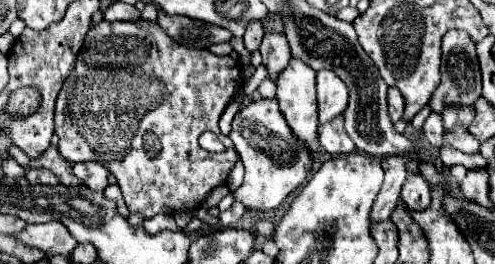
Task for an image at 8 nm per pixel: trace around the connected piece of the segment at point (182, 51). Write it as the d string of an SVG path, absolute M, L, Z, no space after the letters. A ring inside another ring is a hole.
M138 20L138 22L116 22L114 24L114 42L110 36L110 46L120 46L120 34L124 36L122 48L132 46L132 62L128 64L122 50L122 64L118 54L116 66L116 50L114 50L114 66L106 68L100 64L102 46L104 46L104 32L90 36L86 46L86 70L78 68L62 86L58 100L56 100L56 134L60 136L60 154L70 162L98 162L104 164L110 174L116 178L118 186L122 188L124 200L130 212L142 212L146 218L152 218L160 212L176 214L176 212L194 212L206 200L206 196L216 186L224 186L232 166L236 164L236 150L228 136L222 136L218 128L218 120L226 106L232 102L236 94L236 86L242 86L242 66L232 56L216 56L210 50L190 50L186 46L176 44L156 22ZM202 132L214 132L220 142L226 146L224 152L214 154L202 150L198 144L198 136Z

